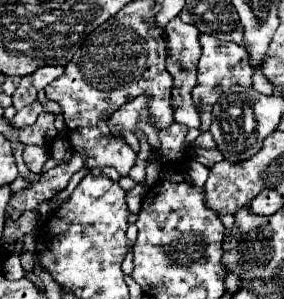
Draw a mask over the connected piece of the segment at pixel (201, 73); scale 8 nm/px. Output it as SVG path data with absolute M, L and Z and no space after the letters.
M200 35L200 45L202 45L202 55L198 61L198 83L192 89L192 97L200 99L204 103L204 113L212 111L212 105L216 99L230 87L230 85L252 85L252 69L248 65L248 53L244 47L238 47L236 43L222 43L214 35Z

